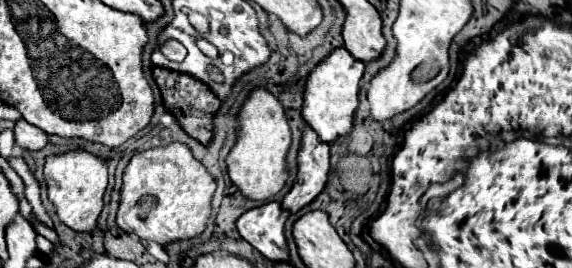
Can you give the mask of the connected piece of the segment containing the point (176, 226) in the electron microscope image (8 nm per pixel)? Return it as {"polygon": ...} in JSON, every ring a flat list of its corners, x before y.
{"polygon":[[172,142,168,146,138,152,124,168,116,224,124,232,158,244,194,238,206,228,214,190,214,178,192,156,186,144]]}

